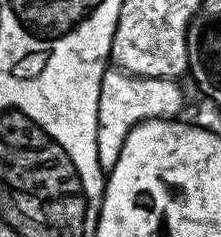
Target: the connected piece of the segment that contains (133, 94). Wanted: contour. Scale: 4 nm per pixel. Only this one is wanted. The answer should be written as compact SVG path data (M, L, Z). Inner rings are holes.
M117 68L104 72L99 86L98 102L98 160L105 172L114 168L122 145L134 125L144 120L175 119L184 106L184 94L171 77L132 76Z

